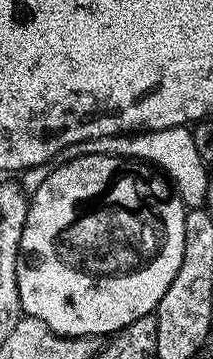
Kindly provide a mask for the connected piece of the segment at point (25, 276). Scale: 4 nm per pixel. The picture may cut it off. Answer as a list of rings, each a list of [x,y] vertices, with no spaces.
[[[88,154],[86,157],[72,158],[70,162],[64,162],[58,167],[51,167],[51,174],[40,184],[40,188],[32,193],[29,201],[30,209],[24,222],[24,234],[20,238],[18,257],[18,293],[25,315],[40,318],[44,326],[61,336],[106,338],[124,326],[136,322],[136,318],[144,318],[157,309],[160,298],[164,298],[164,290],[172,286],[172,278],[176,278],[176,270],[180,270],[180,262],[184,258],[184,218],[188,211],[165,175],[159,174],[145,162],[135,162],[133,159],[108,154]]]

